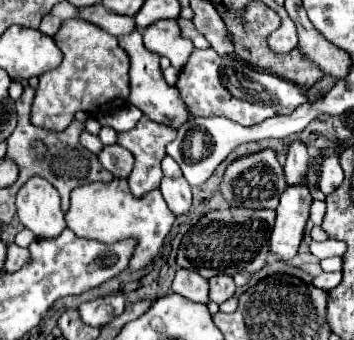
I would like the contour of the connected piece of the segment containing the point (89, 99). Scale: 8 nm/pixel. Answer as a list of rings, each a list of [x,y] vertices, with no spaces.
[[[74,18],[62,22],[54,40],[64,52],[64,60],[58,68],[40,76],[40,86],[32,104],[32,124],[50,130],[64,130],[78,110],[100,116],[128,102],[130,62],[114,36],[106,34],[92,22]]]

